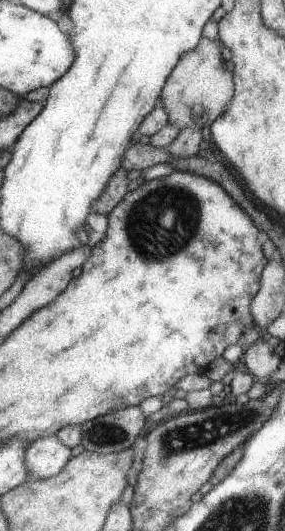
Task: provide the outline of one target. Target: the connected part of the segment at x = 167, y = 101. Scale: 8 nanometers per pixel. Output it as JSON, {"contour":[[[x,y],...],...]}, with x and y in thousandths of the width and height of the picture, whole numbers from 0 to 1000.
{"contour":[[[709,70],[681,94],[649,98],[621,124],[596,134],[575,168],[565,171],[565,194],[589,217],[589,234],[632,245],[677,241],[709,245],[733,239],[804,202],[818,186],[818,141],[786,126],[786,111],[751,77]]]}

